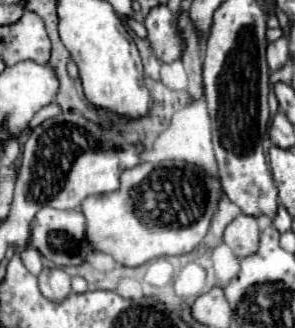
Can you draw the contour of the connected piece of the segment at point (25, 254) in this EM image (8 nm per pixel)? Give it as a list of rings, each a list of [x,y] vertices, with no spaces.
[[[24,248],[20,250],[20,258],[24,262],[24,266],[32,272],[38,274],[42,270],[42,260],[40,260],[40,252],[36,248]]]

